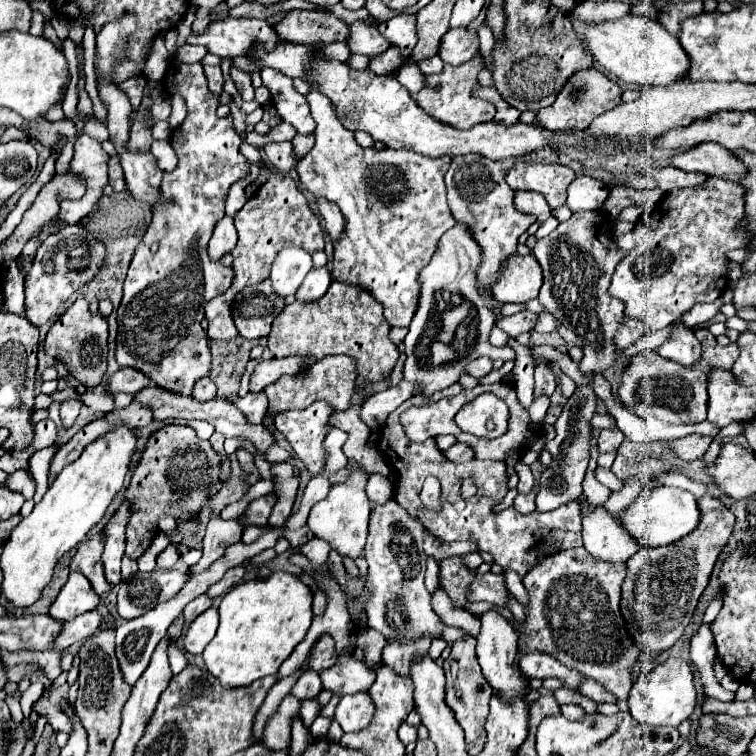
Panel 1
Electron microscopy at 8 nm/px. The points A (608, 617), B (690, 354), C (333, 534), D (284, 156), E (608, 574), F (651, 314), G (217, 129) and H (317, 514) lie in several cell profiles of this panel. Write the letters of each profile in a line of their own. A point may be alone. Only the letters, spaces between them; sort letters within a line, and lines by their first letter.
A E
B
C H
D
F
G

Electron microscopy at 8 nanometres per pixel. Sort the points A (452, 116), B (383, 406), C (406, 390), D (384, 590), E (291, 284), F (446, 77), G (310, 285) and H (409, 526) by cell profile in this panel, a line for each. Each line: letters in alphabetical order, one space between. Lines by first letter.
A F
B C
D H
E
G

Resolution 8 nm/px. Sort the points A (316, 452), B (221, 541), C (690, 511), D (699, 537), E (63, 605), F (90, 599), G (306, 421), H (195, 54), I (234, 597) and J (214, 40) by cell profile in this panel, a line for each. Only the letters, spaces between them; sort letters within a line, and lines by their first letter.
A G
B
C
D
E F
H
I
J

